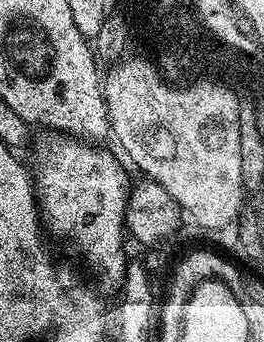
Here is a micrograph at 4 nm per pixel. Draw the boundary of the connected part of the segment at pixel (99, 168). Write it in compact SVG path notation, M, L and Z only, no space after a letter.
M58 132L40 135L33 142L35 151L29 169L42 225L52 239L64 238L79 253L80 260L95 273L94 281L104 291L118 291L126 279L129 261L128 255L123 255L128 167L123 167L109 151L102 150L102 145Z

